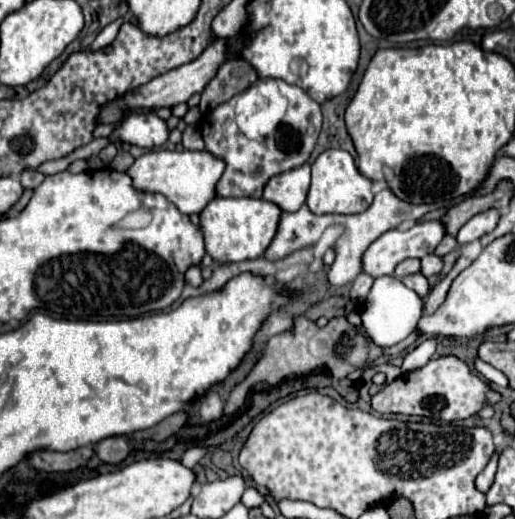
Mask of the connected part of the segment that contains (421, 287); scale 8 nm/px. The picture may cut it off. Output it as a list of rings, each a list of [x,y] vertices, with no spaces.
[[[409,274],[409,276],[403,278],[403,284],[405,284],[407,288],[415,290],[421,298],[425,298],[427,292],[429,292],[429,282],[427,282],[427,278],[425,278],[423,274]]]

